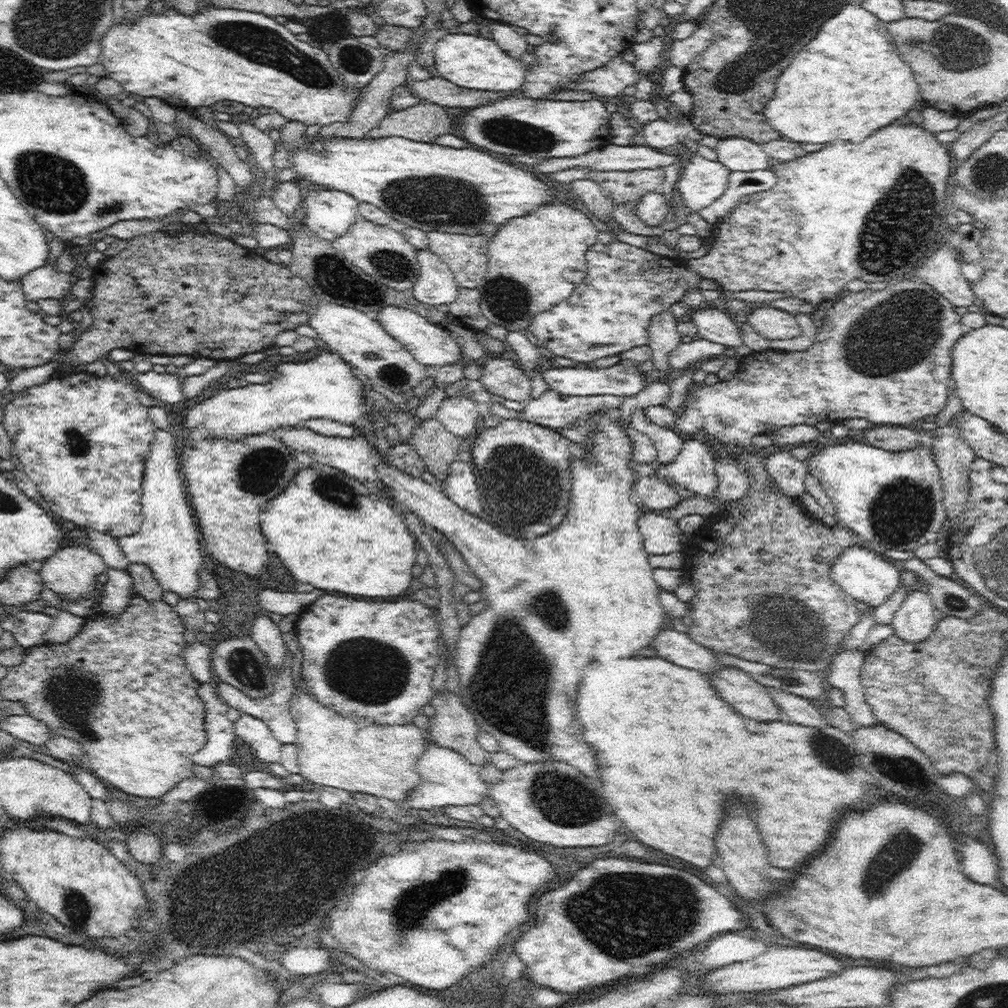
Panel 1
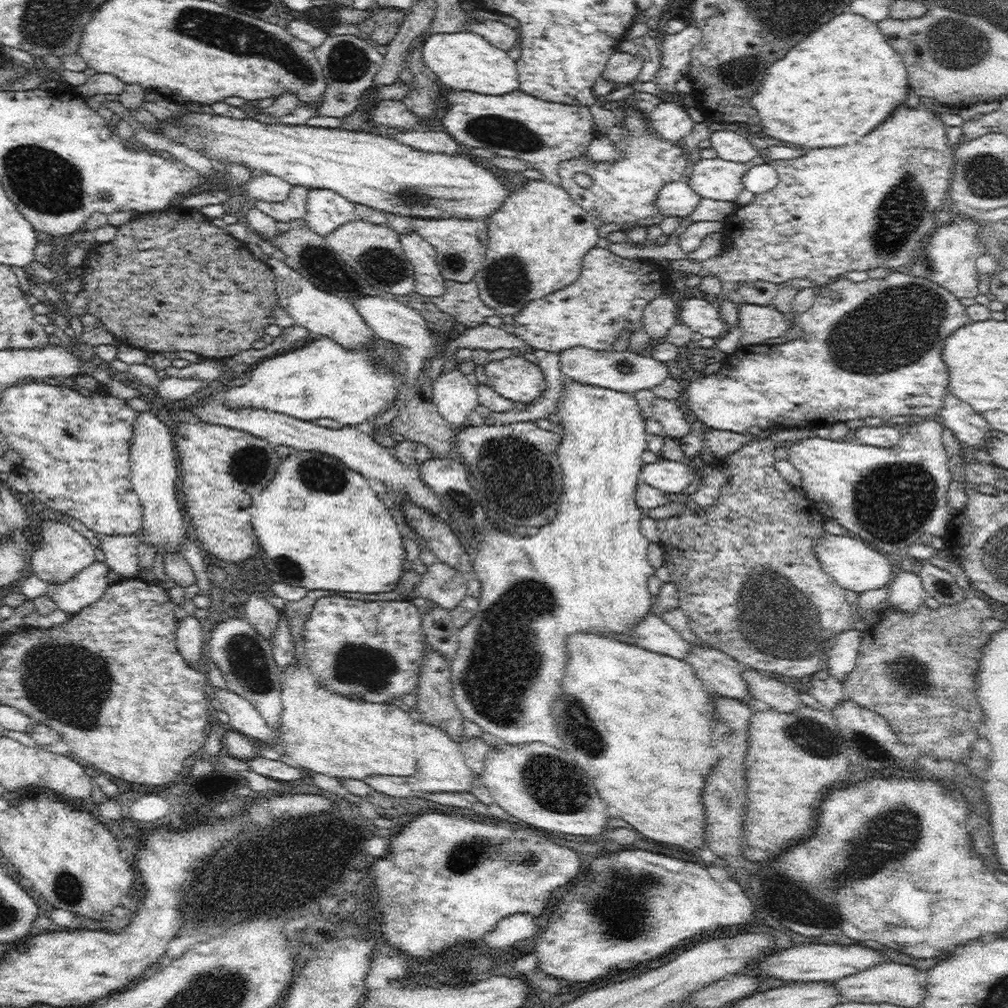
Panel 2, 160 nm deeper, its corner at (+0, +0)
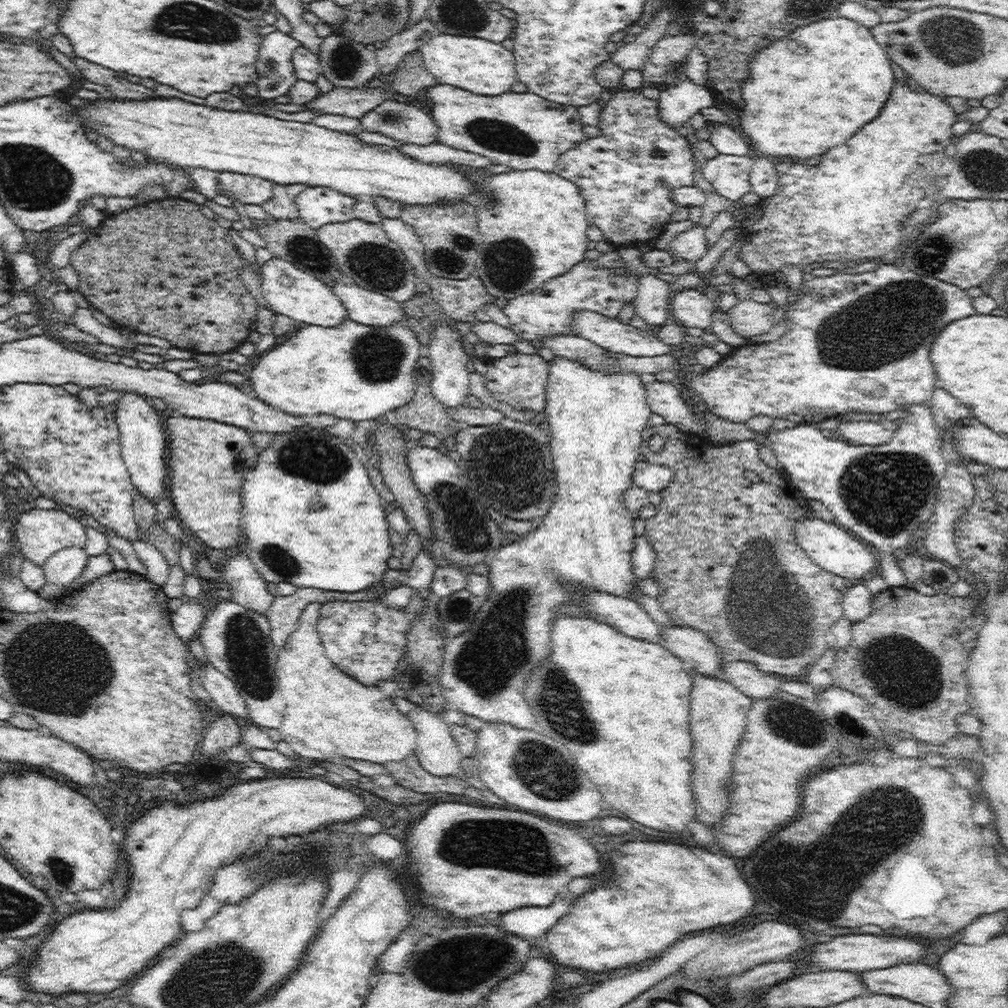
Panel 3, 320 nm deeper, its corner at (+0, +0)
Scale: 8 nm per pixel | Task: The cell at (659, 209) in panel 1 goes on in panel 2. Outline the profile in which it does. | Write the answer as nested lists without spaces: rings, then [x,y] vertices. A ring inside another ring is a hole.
[[[684,180],[665,184],[656,196],[656,203],[658,212],[664,216],[688,218],[696,210],[700,199],[700,195]]]

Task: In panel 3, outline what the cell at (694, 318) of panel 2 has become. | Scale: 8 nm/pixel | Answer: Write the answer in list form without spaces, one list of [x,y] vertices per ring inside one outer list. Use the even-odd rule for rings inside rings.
[[[697,288],[681,289],[670,301],[670,309],[685,329],[693,326],[709,331],[716,308],[706,294],[699,292]]]

